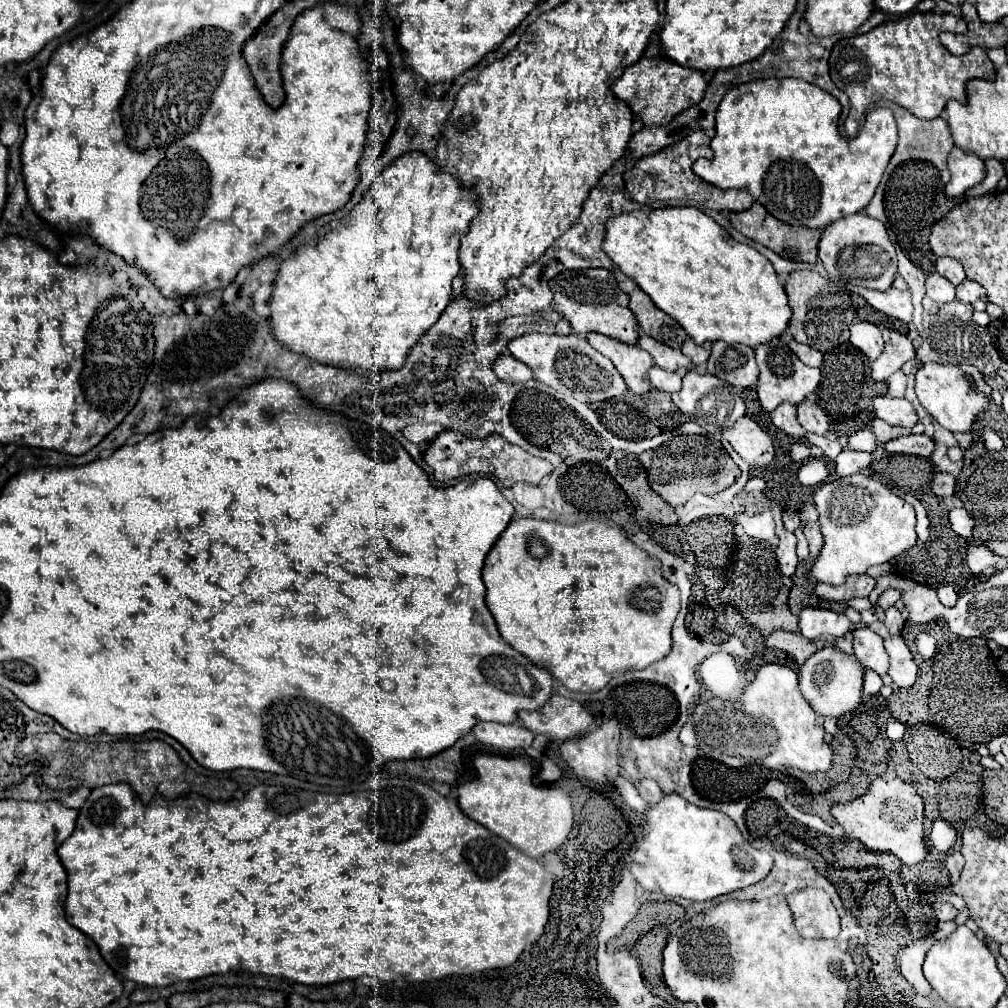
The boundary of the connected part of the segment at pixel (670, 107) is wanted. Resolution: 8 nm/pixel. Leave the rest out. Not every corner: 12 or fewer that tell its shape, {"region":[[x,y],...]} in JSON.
{"region":[[661,56],[611,86],[643,126],[699,104],[707,82]]}

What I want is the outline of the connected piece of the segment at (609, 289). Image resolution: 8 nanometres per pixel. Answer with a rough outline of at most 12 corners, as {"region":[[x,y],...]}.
{"region":[[605,268],[549,282],[575,334],[637,344],[627,294]]}

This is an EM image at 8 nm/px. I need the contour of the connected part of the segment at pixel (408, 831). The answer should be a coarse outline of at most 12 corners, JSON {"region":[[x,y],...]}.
{"region":[[419,780],[91,790],[141,986],[507,968],[553,876]]}

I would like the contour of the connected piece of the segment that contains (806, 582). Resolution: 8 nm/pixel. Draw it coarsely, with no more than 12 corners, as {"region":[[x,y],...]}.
{"region":[[801,560],[789,592],[789,608],[807,606],[827,608],[815,590],[811,562]]}

